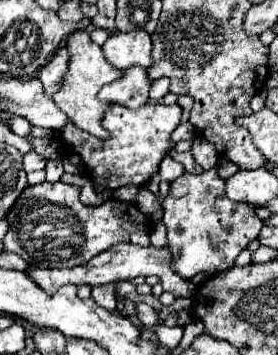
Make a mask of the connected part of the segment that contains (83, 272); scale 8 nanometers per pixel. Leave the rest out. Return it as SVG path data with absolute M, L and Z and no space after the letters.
M116 244L110 250L94 256L86 266L76 266L76 268L64 268L64 270L46 270L46 268L26 268L26 274L36 282L40 288L44 288L46 294L56 294L64 284L88 284L88 286L102 286L108 282L118 282L118 280L128 280L136 276L148 276L154 274L160 278L160 284L164 292L172 292L176 298L188 298L196 294L196 284L194 282L184 282L170 266L172 254L168 254L168 248L154 248L154 246L134 246L134 244Z

